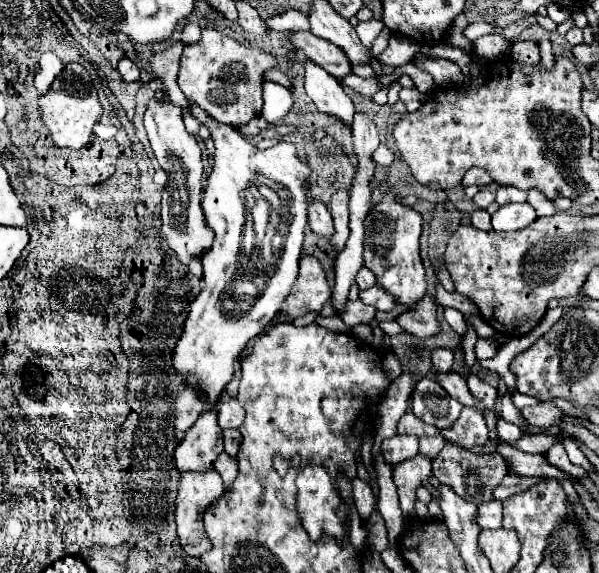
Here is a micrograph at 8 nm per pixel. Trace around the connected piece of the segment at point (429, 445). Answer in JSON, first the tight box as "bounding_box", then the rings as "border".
{"bounding_box":[420,436,446,456],"border":[[[422,436],[420,438],[420,452],[428,454],[428,456],[436,456],[442,448],[446,446],[446,438],[444,436]]]}

